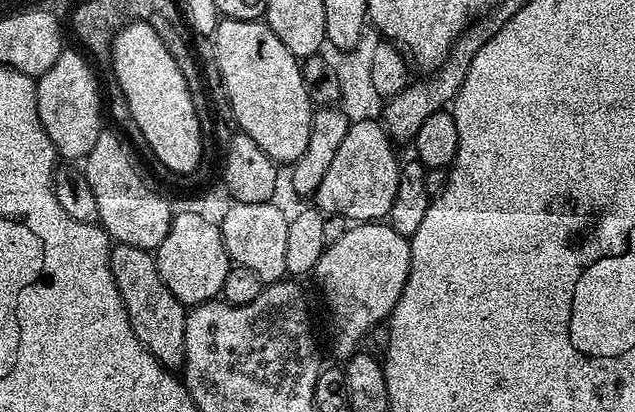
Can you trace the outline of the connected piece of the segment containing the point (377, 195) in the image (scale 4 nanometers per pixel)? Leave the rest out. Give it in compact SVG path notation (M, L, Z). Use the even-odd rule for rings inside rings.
M378 119L350 122L347 136L343 136L343 144L339 144L327 176L323 176L317 189L316 209L326 216L334 214L344 218L349 224L388 219L395 191L399 189L401 162L396 148L394 139Z

